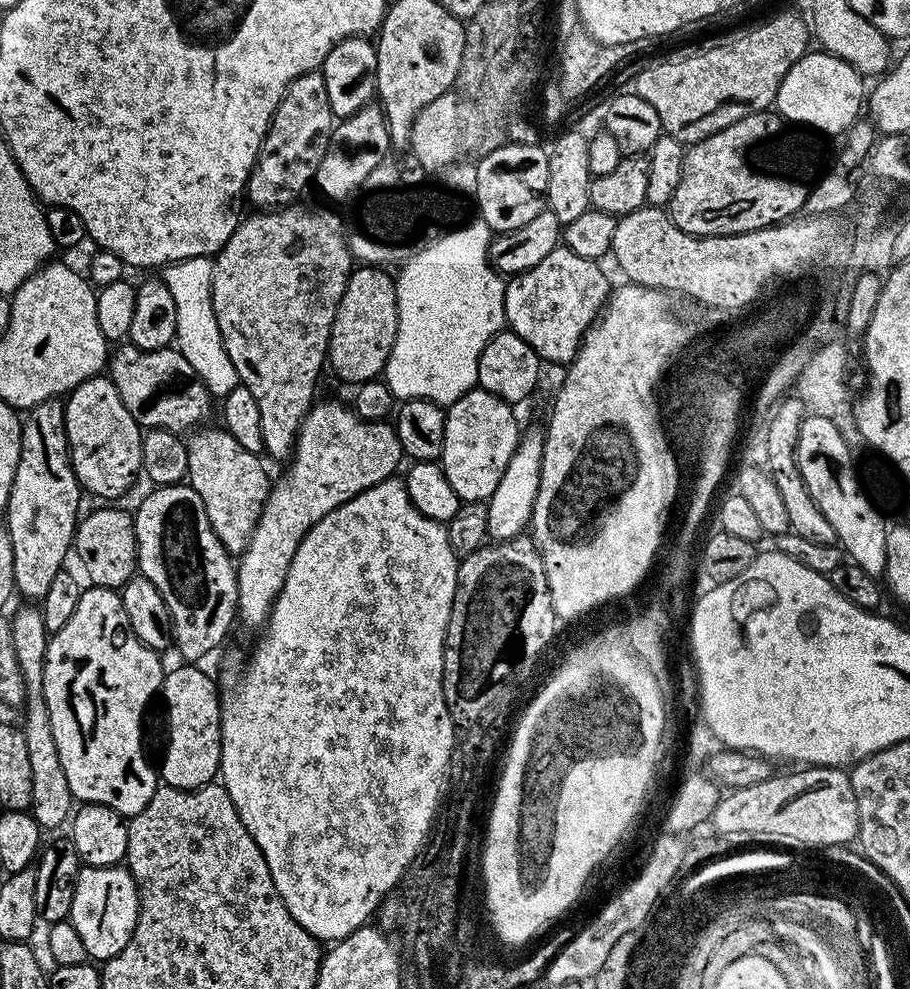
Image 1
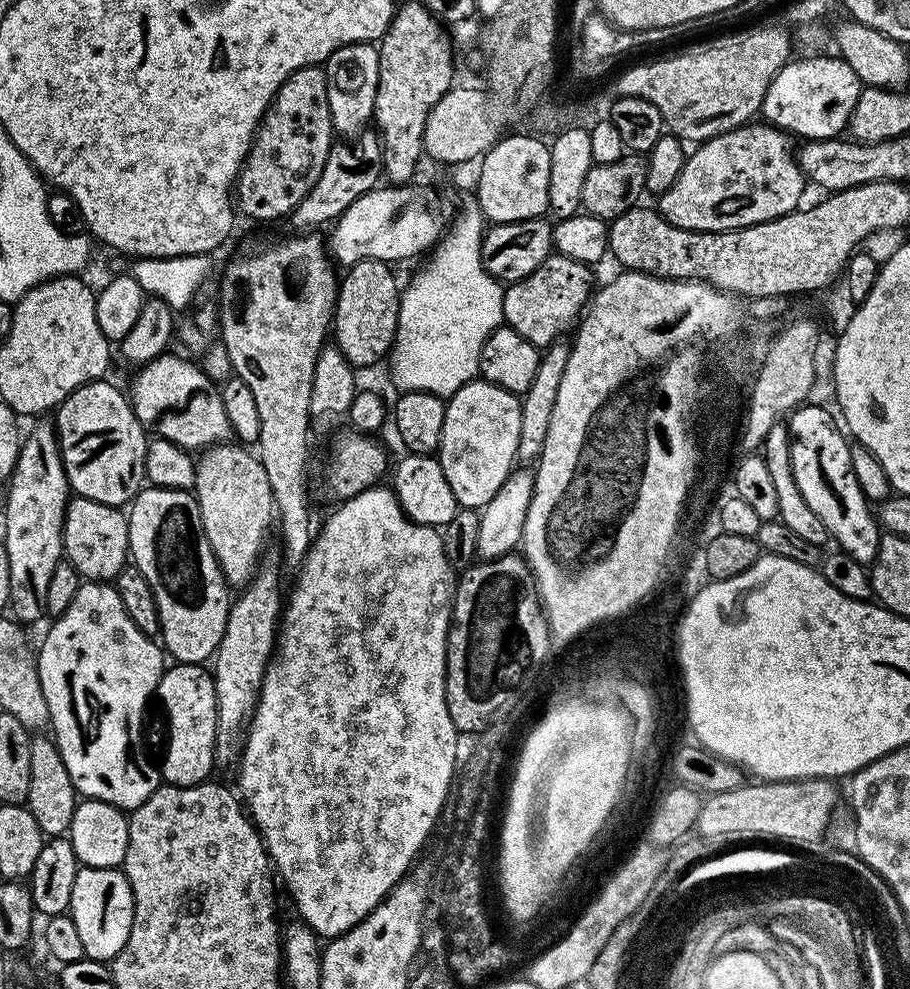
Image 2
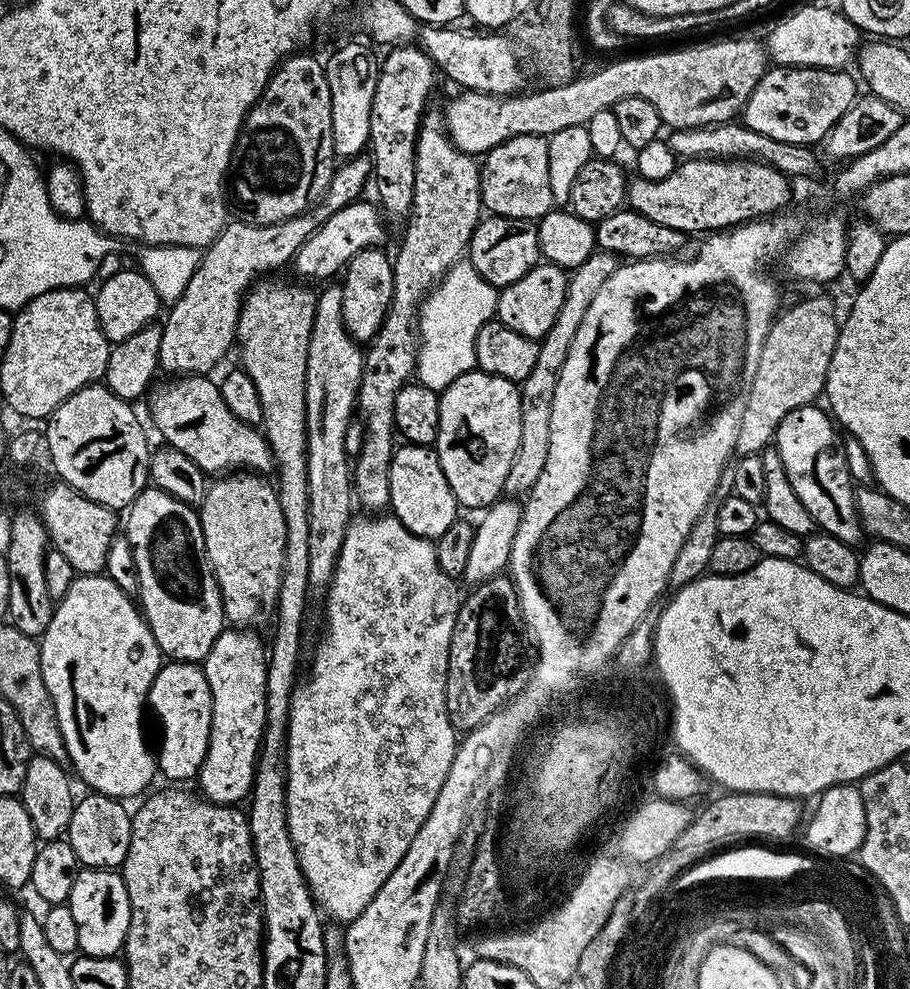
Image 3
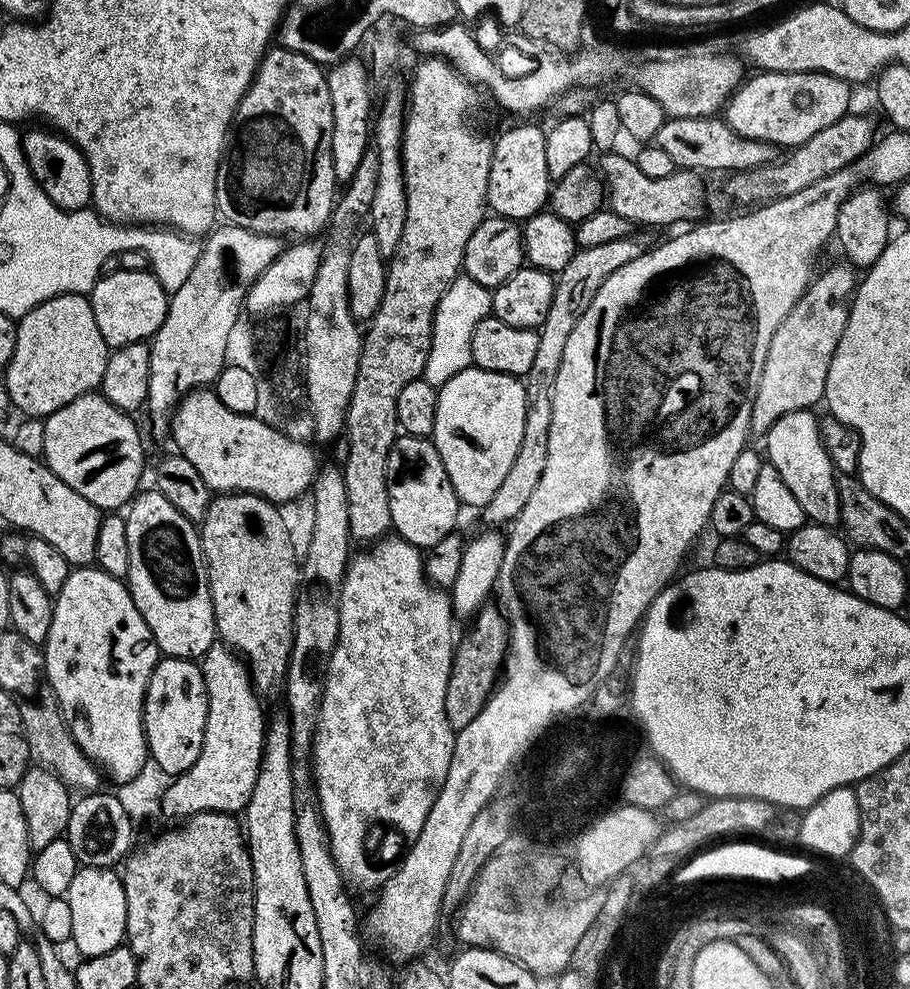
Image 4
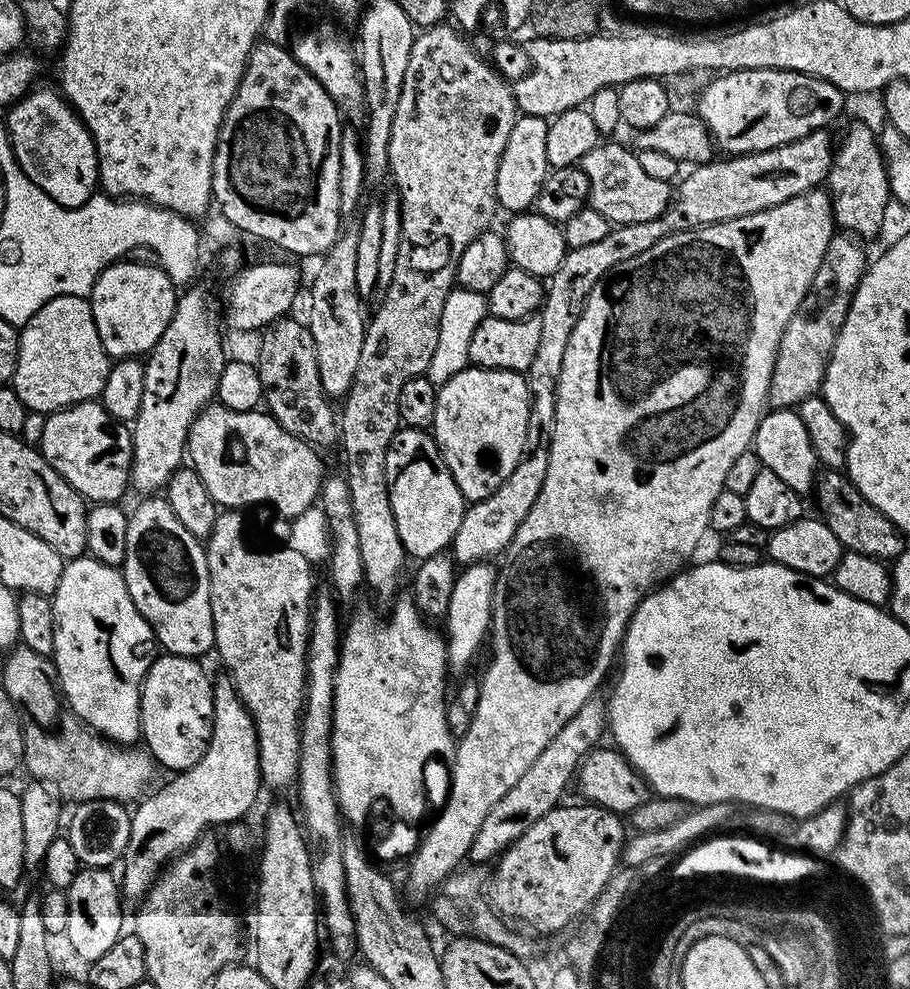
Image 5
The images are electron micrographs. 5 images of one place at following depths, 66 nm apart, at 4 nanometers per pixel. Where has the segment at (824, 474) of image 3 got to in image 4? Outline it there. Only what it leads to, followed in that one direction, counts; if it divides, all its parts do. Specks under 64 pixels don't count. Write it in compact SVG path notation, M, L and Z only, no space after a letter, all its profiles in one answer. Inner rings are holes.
M811 409L794 411L778 418L763 439L767 461L778 470L794 498L801 503L805 517L813 524L839 525L840 499L837 473L821 440L819 419Z

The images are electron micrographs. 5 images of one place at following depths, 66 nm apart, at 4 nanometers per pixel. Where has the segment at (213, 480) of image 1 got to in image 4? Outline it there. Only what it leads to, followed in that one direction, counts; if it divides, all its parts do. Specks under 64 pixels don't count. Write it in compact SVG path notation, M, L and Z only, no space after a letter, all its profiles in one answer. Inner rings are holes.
M230 492L216 494L211 497L209 508L205 516L199 521L200 545L204 551L204 561L208 567L208 581L210 582L210 598L214 606L214 618L216 619L217 637L228 647L239 652L244 658L248 671L252 674L252 684L256 687L261 697L272 696L285 687L285 676L288 673L288 663L291 661L292 643L295 640L295 606L297 591L301 587L301 565L298 563L298 553L288 544L286 523L282 522L282 511L272 501L255 496L253 492Z

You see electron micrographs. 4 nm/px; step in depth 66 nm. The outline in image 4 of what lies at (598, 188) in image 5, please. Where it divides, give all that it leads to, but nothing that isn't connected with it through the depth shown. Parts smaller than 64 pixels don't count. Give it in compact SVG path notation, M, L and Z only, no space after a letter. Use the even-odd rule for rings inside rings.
M616 150L603 153L599 157L598 171L604 177L607 207L614 214L625 216L629 225L653 224L660 228L663 224L676 224L679 220L696 222L705 215L704 184L695 171L677 170L666 174L666 178L650 178L638 170L635 159L628 157L627 160L618 153Z

